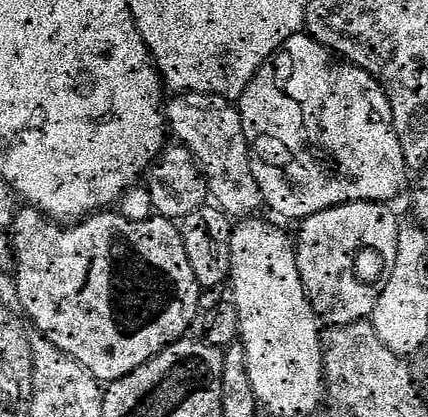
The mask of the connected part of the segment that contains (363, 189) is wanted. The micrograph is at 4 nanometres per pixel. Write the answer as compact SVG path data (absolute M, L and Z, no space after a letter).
M305 31L293 33L288 39L284 39L282 46L254 72L252 79L236 99L236 108L240 115L240 123L248 147L252 175L262 193L262 200L267 206L270 204L276 212L283 213L286 217L301 219L316 211L326 209L329 205L343 205L346 201L380 201L386 203L391 200L389 197L394 197L401 191L402 184L406 181L408 170L404 163L404 155L400 151L400 139L396 135L392 123L392 107L388 103L384 91L378 86L376 78L368 71L361 69L359 65L351 65L349 61L339 59L331 50Z

